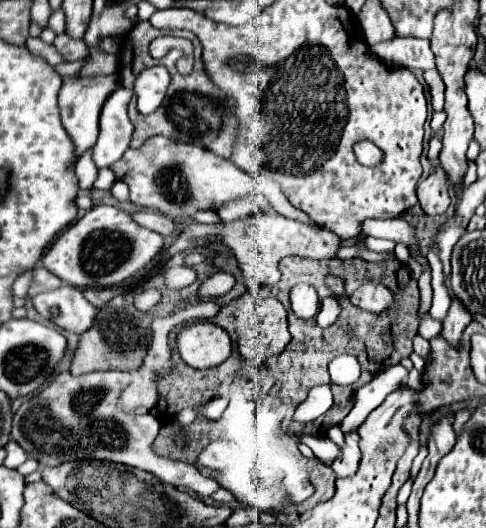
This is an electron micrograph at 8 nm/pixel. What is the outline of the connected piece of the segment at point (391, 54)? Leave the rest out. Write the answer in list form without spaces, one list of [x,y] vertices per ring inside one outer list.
[[[393,38],[371,48],[373,56],[385,62],[401,64],[409,70],[433,70],[435,54],[429,48],[429,40],[419,38]]]

